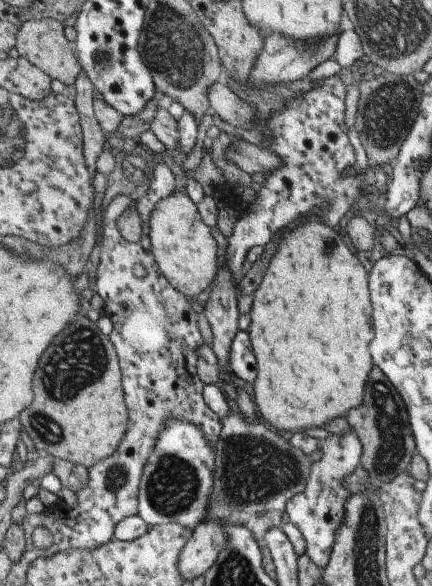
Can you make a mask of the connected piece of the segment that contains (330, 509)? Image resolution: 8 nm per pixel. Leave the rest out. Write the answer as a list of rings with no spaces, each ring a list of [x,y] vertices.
[[[352,429],[346,434],[335,435],[330,434],[325,438],[314,438],[303,432],[296,432],[290,438],[290,441],[299,448],[302,448],[307,454],[312,454],[316,460],[311,471],[311,479],[307,483],[307,488],[294,500],[287,505],[287,515],[289,521],[300,528],[307,541],[307,554],[309,558],[319,567],[324,569],[331,560],[331,553],[335,544],[338,528],[345,520],[345,501],[351,498],[351,495],[342,487],[342,481],[350,475],[350,473],[358,472],[363,459],[363,442],[360,436]]]

